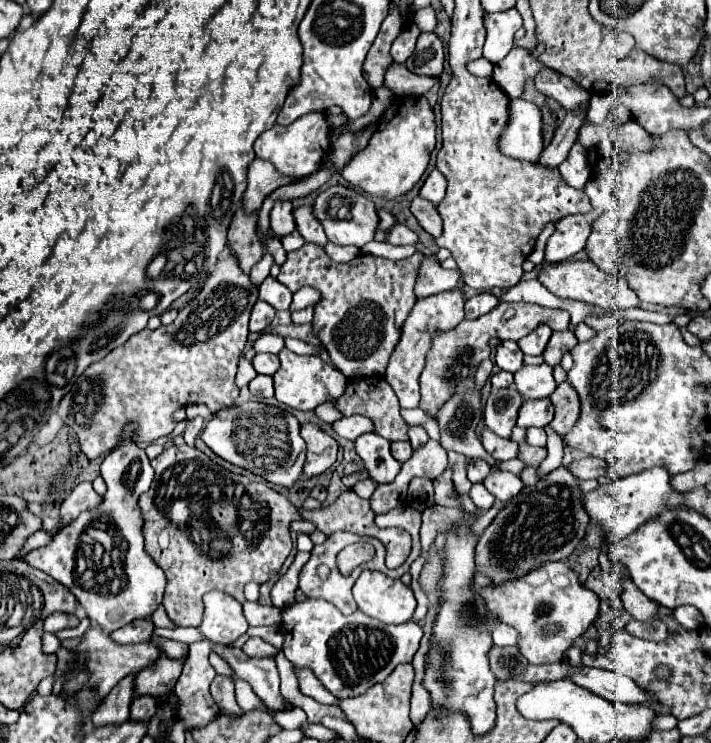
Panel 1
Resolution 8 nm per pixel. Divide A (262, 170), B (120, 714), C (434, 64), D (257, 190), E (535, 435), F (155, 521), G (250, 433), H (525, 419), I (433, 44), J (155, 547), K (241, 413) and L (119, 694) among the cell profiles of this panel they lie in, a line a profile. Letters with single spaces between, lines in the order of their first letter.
A D
B L
C I
E
F J
G K
H

